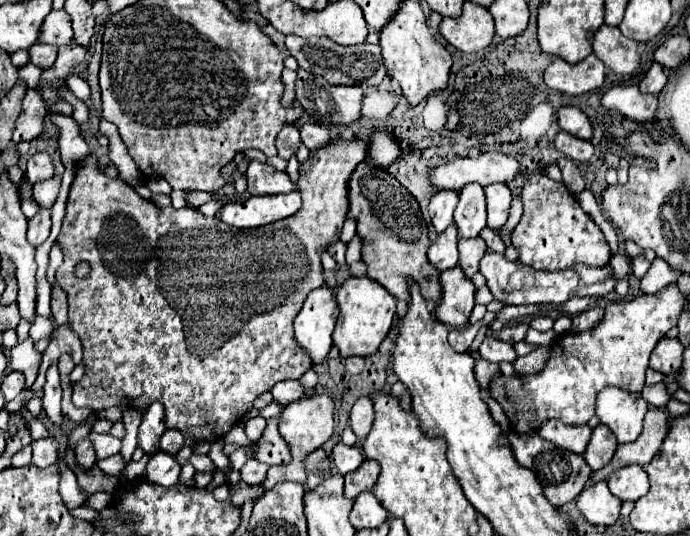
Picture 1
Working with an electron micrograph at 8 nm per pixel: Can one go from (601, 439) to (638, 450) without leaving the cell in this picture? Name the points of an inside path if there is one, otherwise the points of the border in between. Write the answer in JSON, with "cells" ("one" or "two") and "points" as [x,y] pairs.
{"cells":"two","points":[[592,472],[600,471],[603,467],[606,467],[611,462],[611,459],[613,458],[615,451],[617,450],[618,444]]}

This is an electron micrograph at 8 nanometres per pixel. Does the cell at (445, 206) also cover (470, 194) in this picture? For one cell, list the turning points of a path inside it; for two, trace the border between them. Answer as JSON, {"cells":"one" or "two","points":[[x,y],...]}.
{"cells":"two","points":[[454,224],[454,212],[458,203],[459,193]]}

